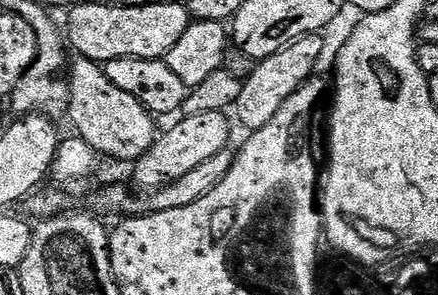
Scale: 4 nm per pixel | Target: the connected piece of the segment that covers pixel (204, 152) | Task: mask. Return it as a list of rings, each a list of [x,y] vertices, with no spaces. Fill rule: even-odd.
[[[200,112],[200,116],[188,114],[179,117],[177,119],[179,122],[163,138],[161,135],[144,157],[133,163],[135,182],[133,185],[142,192],[157,192],[161,186],[174,185],[176,180],[204,164],[204,160],[212,160],[216,152],[225,150],[231,145],[230,122],[226,117],[223,112]]]

